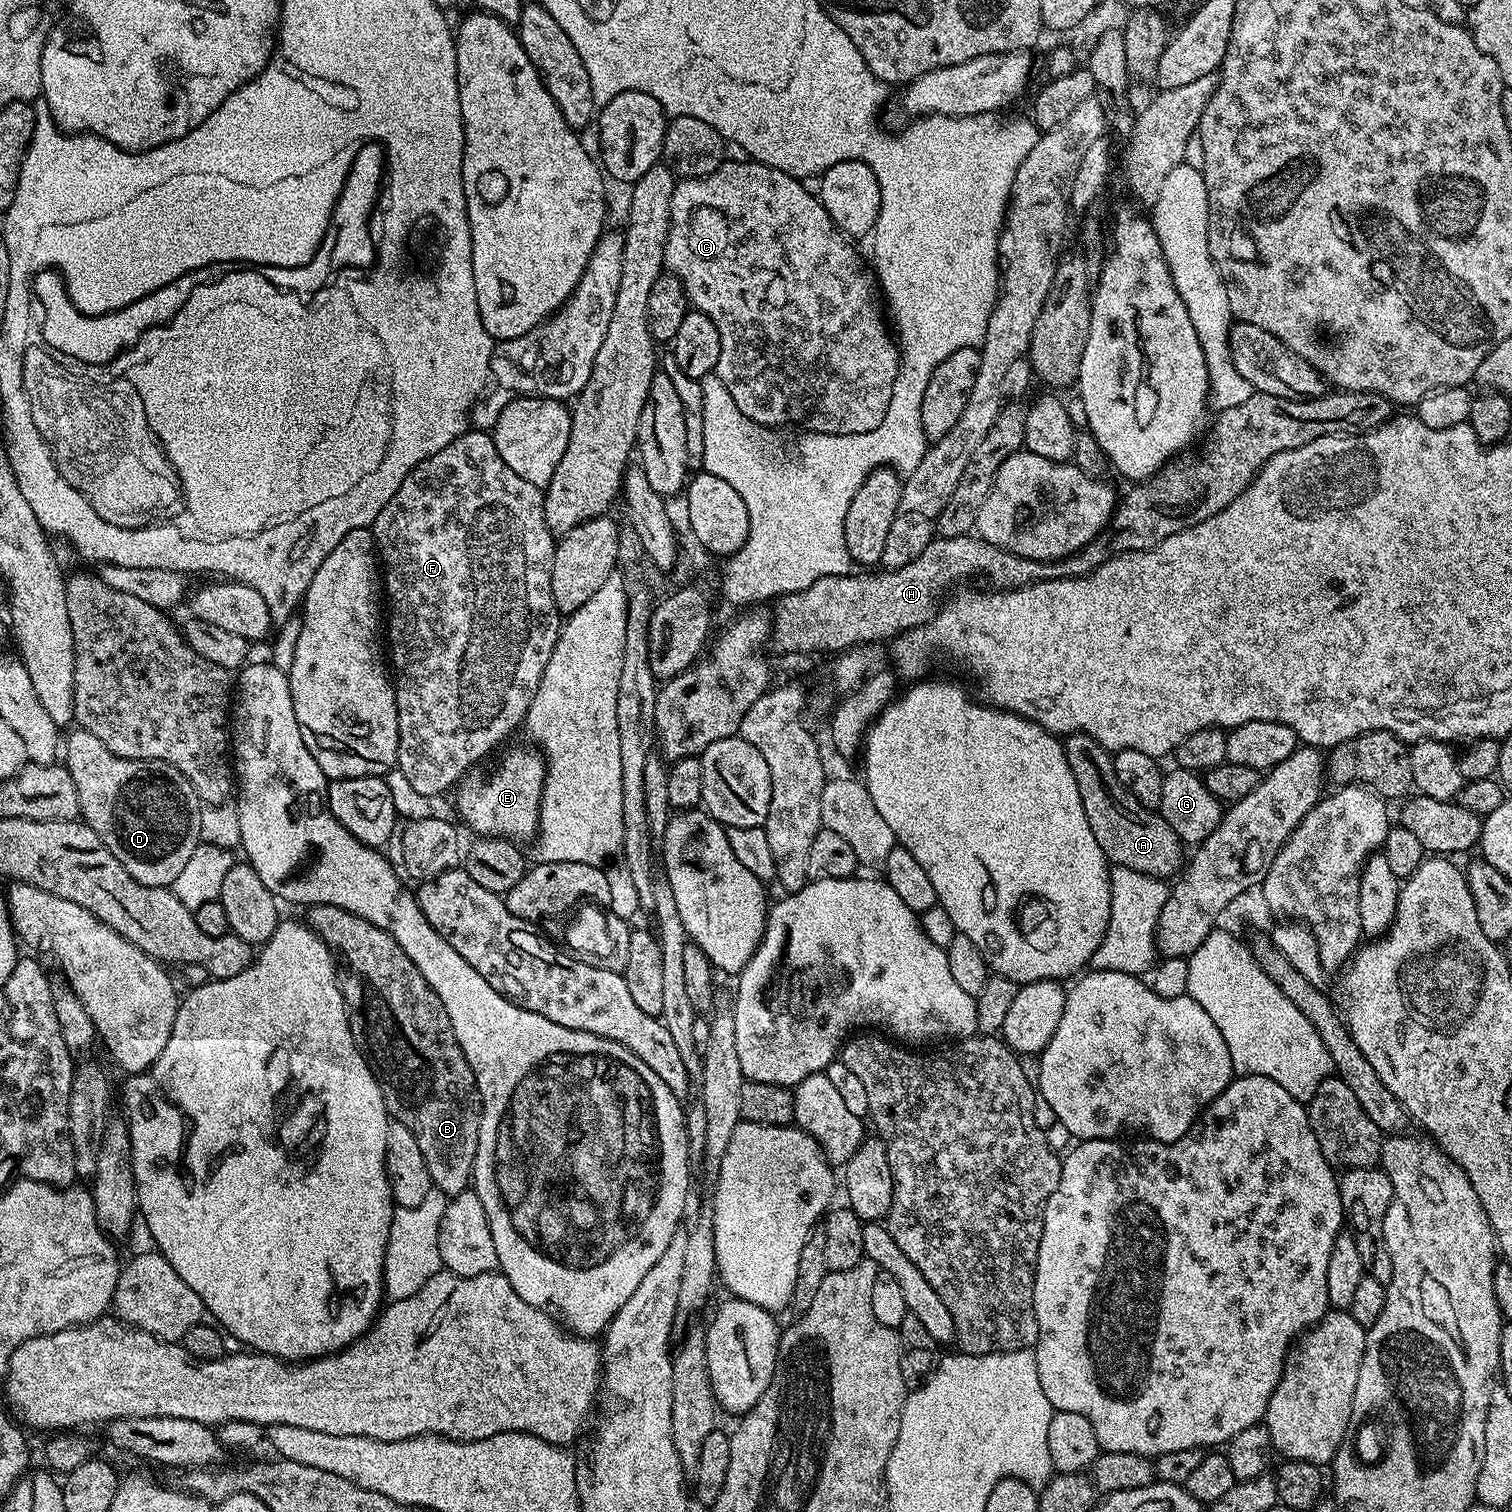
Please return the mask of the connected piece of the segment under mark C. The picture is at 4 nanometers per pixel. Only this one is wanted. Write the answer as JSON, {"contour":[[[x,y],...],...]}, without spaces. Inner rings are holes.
{"contour":[[[751,158],[739,159],[725,159],[718,170],[705,176],[684,178],[677,183],[672,195],[672,224],[668,228],[668,241],[664,244],[664,267],[682,282],[689,305],[695,311],[706,314],[706,318],[718,326],[722,350],[718,354],[714,374],[722,386],[730,390],[730,398],[734,398],[734,406],[742,415],[769,430],[781,430],[792,423],[805,424],[803,427],[807,431],[818,434],[866,434],[866,430],[874,430],[874,426],[880,425],[882,418],[886,418],[886,410],[890,410],[890,394],[894,394],[894,382],[902,363],[897,341],[888,337],[888,328],[884,325],[885,313],[882,311],[877,281],[869,269],[868,272],[864,269],[852,245],[855,243],[836,227],[830,214],[826,214],[819,195],[813,189],[811,192],[803,179]]]}

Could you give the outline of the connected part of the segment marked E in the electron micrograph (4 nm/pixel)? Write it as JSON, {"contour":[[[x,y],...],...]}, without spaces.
{"contour":[[[528,748],[510,749],[485,780],[468,778],[459,785],[456,798],[454,796],[455,815],[461,816],[465,826],[476,832],[472,834],[503,836],[516,842],[519,836],[528,836],[531,832],[533,835],[537,831],[546,765],[539,751]]]}

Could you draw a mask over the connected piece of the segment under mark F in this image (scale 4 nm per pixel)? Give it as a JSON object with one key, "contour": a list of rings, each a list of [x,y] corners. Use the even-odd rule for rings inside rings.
{"contour":[[[469,430],[457,436],[446,450],[438,450],[426,458],[398,486],[398,494],[386,502],[370,529],[378,549],[378,560],[382,565],[382,588],[388,591],[386,600],[386,644],[390,649],[390,664],[394,669],[394,687],[398,706],[398,758],[396,768],[406,774],[407,781],[421,794],[438,795],[447,793],[447,788],[455,789],[469,775],[468,767],[486,755],[499,740],[510,735],[524,723],[524,715],[538,694],[542,674],[554,654],[554,646],[560,637],[561,613],[556,611],[550,586],[550,570],[557,541],[554,533],[546,526],[544,514],[544,494],[534,482],[518,478],[496,449],[491,435],[484,430]]]}

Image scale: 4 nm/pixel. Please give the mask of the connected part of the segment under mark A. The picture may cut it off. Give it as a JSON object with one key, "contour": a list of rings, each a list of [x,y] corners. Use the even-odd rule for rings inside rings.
{"contour":[[[1081,732],[1063,737],[1062,743],[1074,782],[1078,782],[1078,798],[1082,798],[1086,822],[1090,822],[1090,830],[1094,830],[1094,838],[1098,838],[1098,846],[1102,846],[1109,865],[1138,870],[1162,881],[1167,881],[1168,876],[1175,877],[1186,864],[1185,845],[1159,811],[1142,806],[1138,798],[1118,782],[1112,765],[1113,753]]]}

